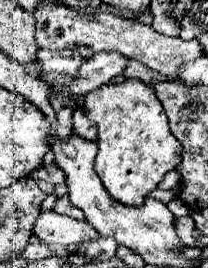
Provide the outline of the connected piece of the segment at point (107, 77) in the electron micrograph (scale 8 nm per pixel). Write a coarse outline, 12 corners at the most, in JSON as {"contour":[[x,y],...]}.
{"contour":[[119,53],[85,59],[69,85],[71,97],[123,75],[127,59]]}

